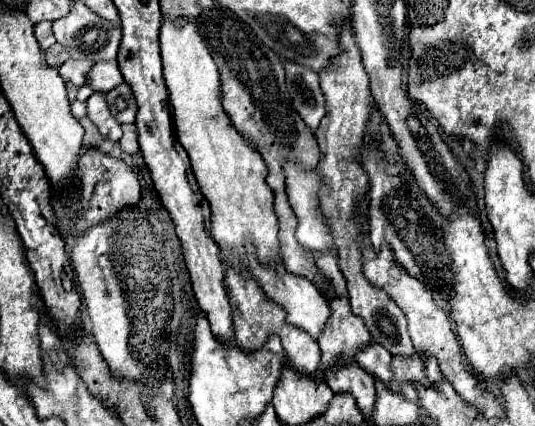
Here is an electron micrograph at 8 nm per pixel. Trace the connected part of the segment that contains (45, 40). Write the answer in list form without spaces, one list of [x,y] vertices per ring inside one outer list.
[[[41,21],[35,25],[35,37],[41,45],[41,49],[47,49],[55,43],[55,37],[53,37],[53,31],[51,31],[51,21]]]

